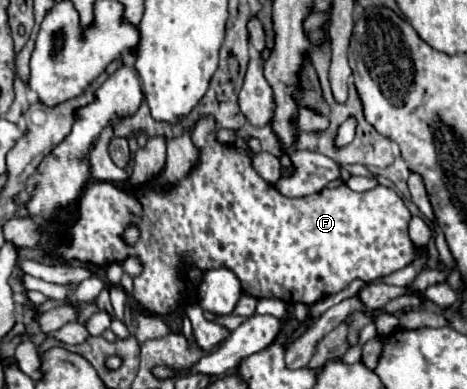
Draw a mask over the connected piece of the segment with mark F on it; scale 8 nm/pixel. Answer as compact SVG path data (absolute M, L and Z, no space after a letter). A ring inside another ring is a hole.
M204 116L196 122L192 142L200 150L198 162L182 180L166 184L166 188L156 190L150 184L144 184L136 190L124 190L112 182L88 182L78 198L78 216L74 216L68 226L54 232L54 246L48 246L48 254L96 266L122 264L128 256L138 258L142 272L134 278L132 296L142 310L152 316L166 316L190 298L188 282L180 278L182 262L202 272L228 268L238 276L242 292L254 298L280 298L288 304L302 302L312 306L324 296L344 290L356 278L372 282L404 268L416 258L418 248L408 236L410 210L394 190L376 186L368 192L354 192L342 184L310 196L286 198L272 184L264 182L254 170L246 150L216 140L214 116ZM132 224L140 230L140 238L134 244L128 244L122 234Z

